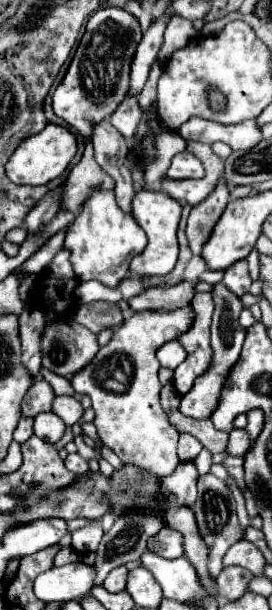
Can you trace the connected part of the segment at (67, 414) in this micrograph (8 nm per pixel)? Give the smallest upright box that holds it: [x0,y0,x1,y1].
[51,396,83,426]

